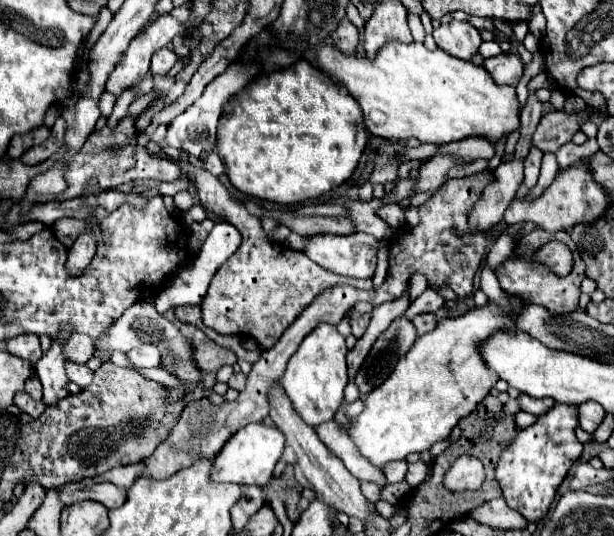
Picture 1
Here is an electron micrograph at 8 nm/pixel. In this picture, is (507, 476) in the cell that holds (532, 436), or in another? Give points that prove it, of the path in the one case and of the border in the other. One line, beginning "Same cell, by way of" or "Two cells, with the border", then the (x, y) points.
Same cell, by way of (519, 455)

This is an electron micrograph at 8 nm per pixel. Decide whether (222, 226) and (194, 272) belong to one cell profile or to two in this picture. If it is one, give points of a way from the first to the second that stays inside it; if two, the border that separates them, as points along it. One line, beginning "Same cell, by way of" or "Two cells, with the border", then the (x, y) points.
Same cell, by way of (211, 251)

